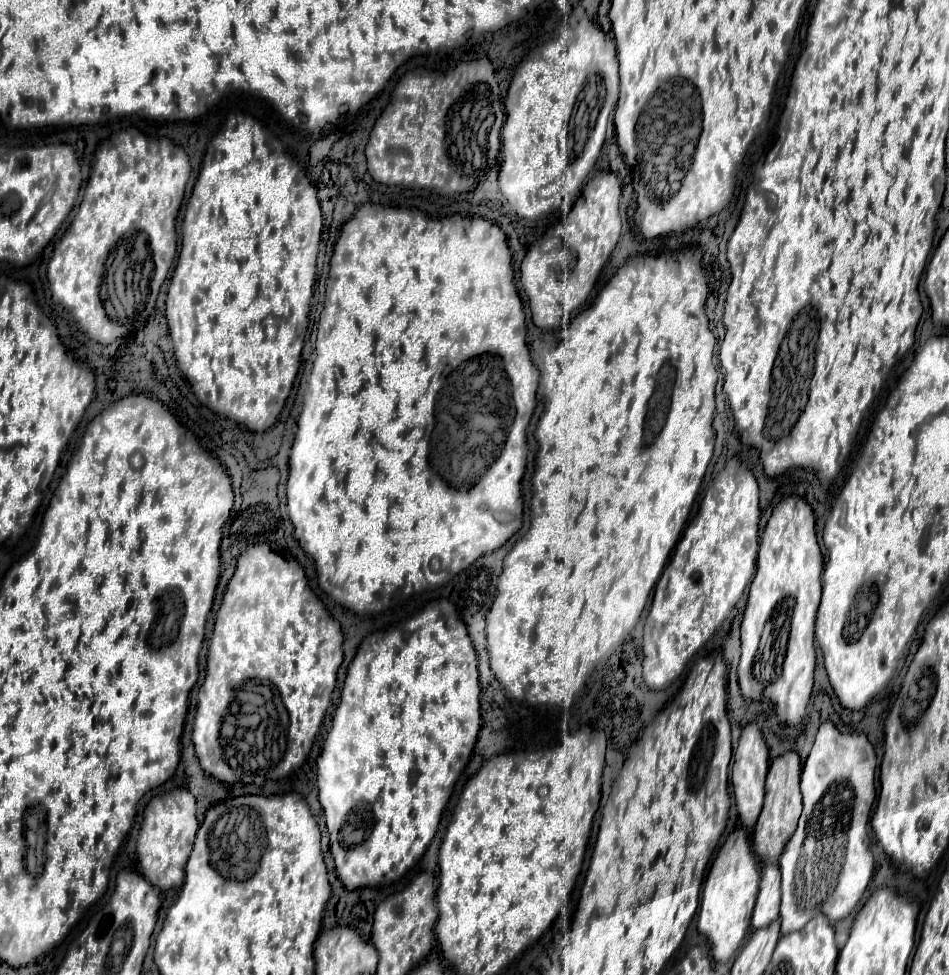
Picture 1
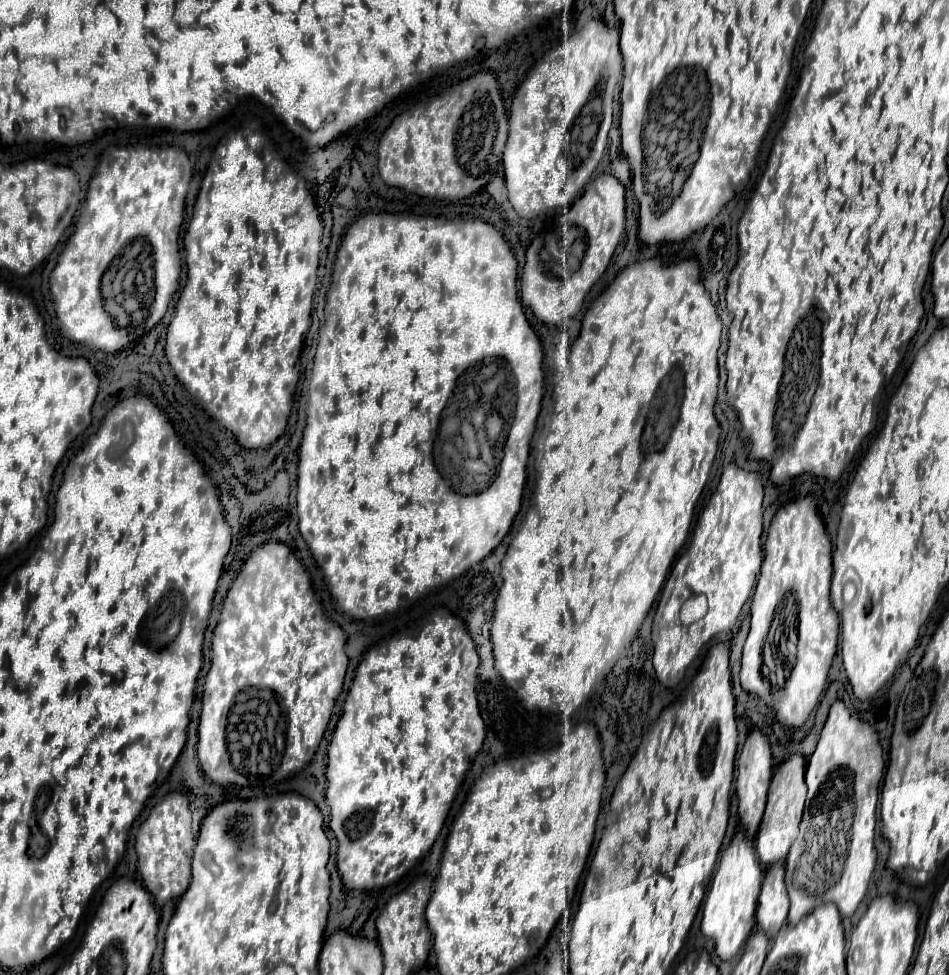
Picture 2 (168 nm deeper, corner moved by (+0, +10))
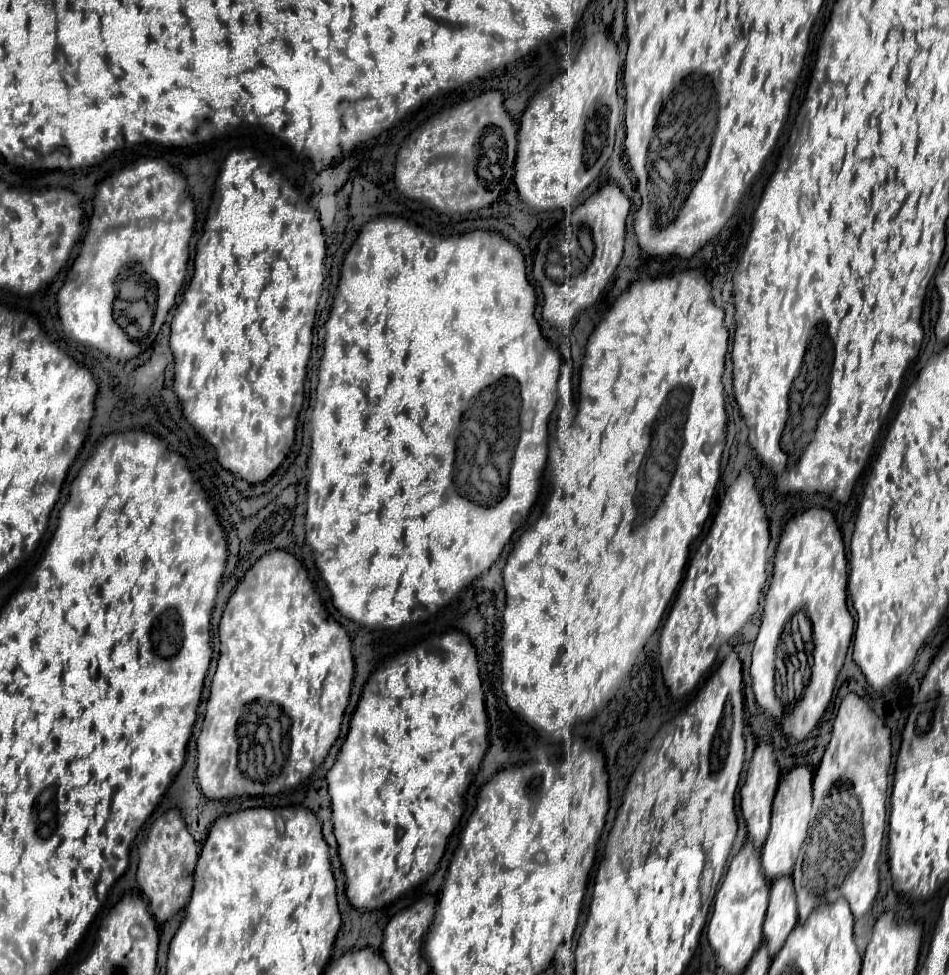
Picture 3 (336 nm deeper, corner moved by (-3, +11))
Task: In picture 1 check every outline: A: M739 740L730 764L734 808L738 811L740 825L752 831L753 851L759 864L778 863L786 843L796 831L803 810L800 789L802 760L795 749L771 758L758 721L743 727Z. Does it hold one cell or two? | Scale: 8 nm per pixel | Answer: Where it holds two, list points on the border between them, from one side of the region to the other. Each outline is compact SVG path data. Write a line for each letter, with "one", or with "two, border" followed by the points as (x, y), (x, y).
A: two, border (771, 758), (764, 780), (762, 806), (752, 830)

